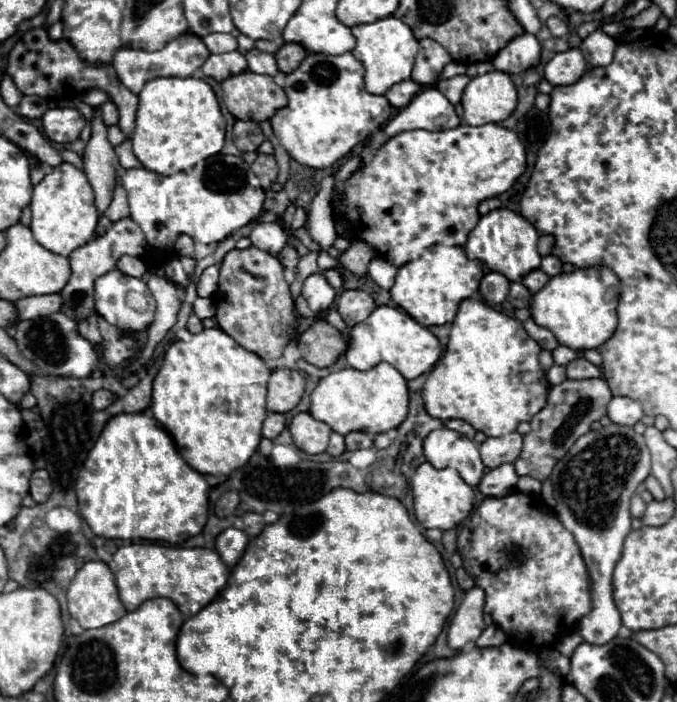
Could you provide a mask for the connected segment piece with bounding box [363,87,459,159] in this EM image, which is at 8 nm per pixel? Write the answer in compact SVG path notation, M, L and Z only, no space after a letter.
M435 87L421 89L407 107L403 107L385 127L381 127L369 139L369 143L363 149L363 157L369 159L387 139L391 139L401 131L411 131L411 129L441 131L441 129L453 129L457 125L459 117L453 105L447 101L447 97Z

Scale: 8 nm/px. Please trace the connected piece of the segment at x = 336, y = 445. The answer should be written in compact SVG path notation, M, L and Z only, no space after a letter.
M333 433L333 435L331 435L331 441L329 441L329 447L327 447L327 453L329 453L331 457L339 457L339 455L343 455L343 451L345 451L343 435Z

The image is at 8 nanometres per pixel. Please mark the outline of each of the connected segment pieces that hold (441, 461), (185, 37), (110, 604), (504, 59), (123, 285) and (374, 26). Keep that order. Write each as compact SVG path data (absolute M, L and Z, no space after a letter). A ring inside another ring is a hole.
M451 429L431 431L425 437L423 449L427 461L433 467L439 469L455 467L463 481L469 483L471 487L475 487L485 473L485 465L481 461L477 445L465 435L459 435L457 431Z
M183 33L179 37L175 37L173 41L169 41L163 49L159 51L143 51L143 49L131 49L131 47L121 47L115 51L113 55L113 67L117 71L119 81L131 91L131 93L139 93L143 89L143 85L155 77L191 77L207 59L209 51L205 47L205 43L201 41L201 37L193 35L193 33Z
M89 561L77 571L75 579L71 581L71 585L67 589L67 605L69 605L71 617L77 619L83 629L95 629L95 627L115 623L127 613L119 599L115 577L103 561Z
M523 33L511 39L511 43L507 43L507 47L503 47L503 51L499 51L499 55L495 55L491 63L497 71L511 75L535 67L539 63L539 55L541 55L541 45L537 37L531 33Z
M113 269L95 281L95 311L115 327L121 327L125 331L143 331L145 327L151 325L155 309L157 303L149 287L141 279L123 275L119 269ZM127 291L143 293L147 297L147 309L135 311L127 307L125 303Z
M385 17L369 25L355 25L351 31L357 39L353 55L365 67L365 89L369 93L385 95L391 85L401 83L411 77L415 55L419 51L419 41L415 39L413 31L401 19Z

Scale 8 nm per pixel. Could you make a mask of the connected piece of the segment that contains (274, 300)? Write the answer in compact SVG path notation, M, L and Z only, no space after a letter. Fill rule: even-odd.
M257 247L249 249L233 249L225 255L221 263L219 275L219 291L213 295L215 301L215 321L217 325L231 335L243 349L257 353L261 359L279 359L285 345L295 337L297 329L297 313L293 307L293 297L289 293L289 285L283 279L283 267L275 255L269 255Z

